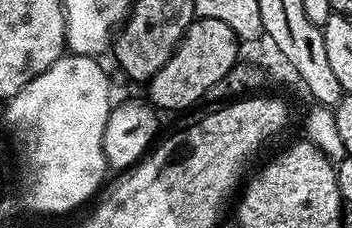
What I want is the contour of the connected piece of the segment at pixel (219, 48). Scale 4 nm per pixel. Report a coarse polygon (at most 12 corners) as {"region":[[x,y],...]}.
{"region":[[195,18],[148,80],[159,112],[198,103],[239,62],[222,21]]}

